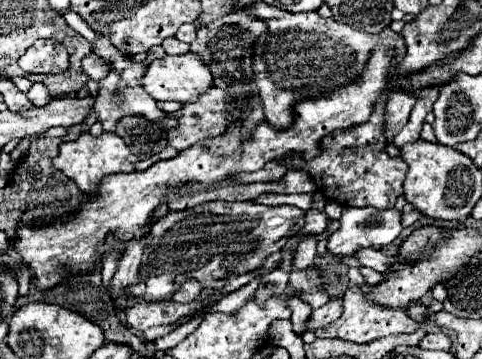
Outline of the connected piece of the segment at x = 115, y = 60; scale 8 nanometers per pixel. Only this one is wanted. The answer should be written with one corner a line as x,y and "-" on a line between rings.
99,37
99,39
93,43
93,53
95,53
97,57
101,57
101,59
111,67
109,73
107,73
107,77
99,81
99,95
97,95
95,105
93,105
93,111
95,111
95,115
97,115
97,119
101,121
101,125
103,125
105,131
113,131
113,127
117,125
117,119
127,117
127,115
141,115
141,117
145,117
145,119
149,119
149,121
153,121
153,123
159,123
159,121
165,117
165,113
157,107
157,101
155,101
155,99
143,89
143,85
141,85
141,77
143,77
143,73
145,73
145,67
147,67
153,59
165,55
165,51
163,51
161,45
151,47
151,49
147,51
145,61
141,61
141,63
133,61
129,55
123,55
107,37

